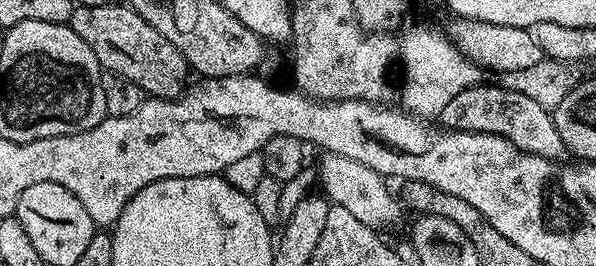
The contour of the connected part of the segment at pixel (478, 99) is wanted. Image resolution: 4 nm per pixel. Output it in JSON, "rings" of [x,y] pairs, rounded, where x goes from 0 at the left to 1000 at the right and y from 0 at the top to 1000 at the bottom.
{"rings":[[[841,312],[794,320],[758,357],[738,455],[752,485],[777,485],[787,500],[837,500],[872,568],[906,583],[913,598],[943,605],[953,575],[946,523],[940,523],[940,500],[933,492],[928,421],[899,387],[899,372],[886,372],[886,357],[872,357],[872,342],[859,342]]]}

